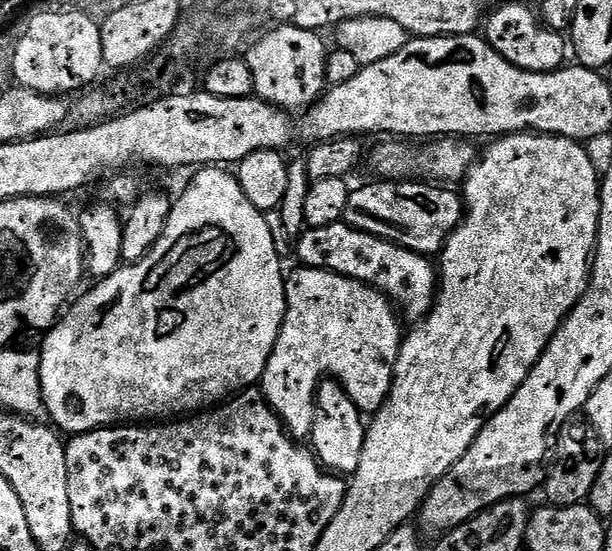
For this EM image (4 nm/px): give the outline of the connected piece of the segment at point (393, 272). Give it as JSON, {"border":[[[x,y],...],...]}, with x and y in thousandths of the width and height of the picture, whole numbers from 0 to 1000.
{"border":[[[560,401],[531,412],[503,412],[482,436],[480,448],[495,483],[544,492],[603,514],[627,530],[652,559],[662,581],[685,583],[706,561],[716,519],[716,492],[698,463],[685,463],[681,456],[619,434],[605,423],[592,423]]]}

